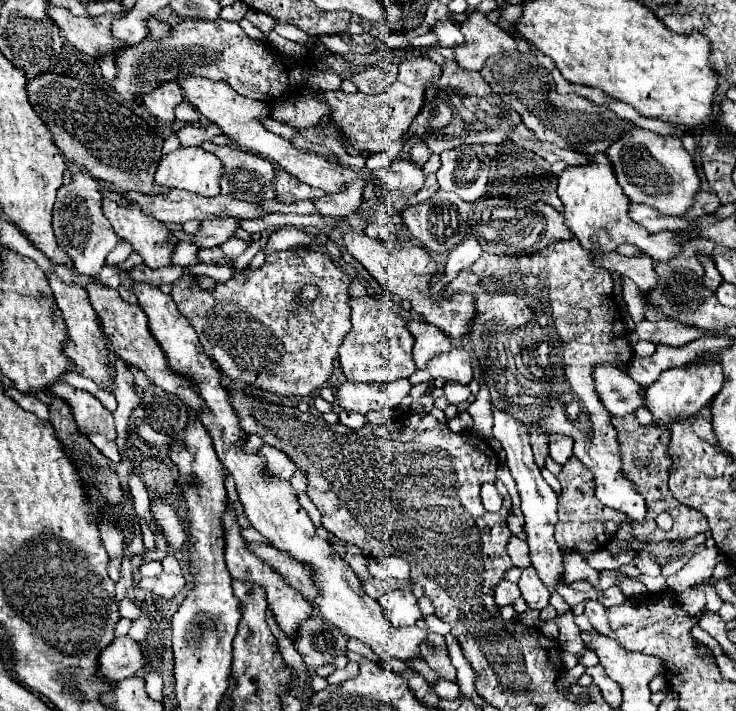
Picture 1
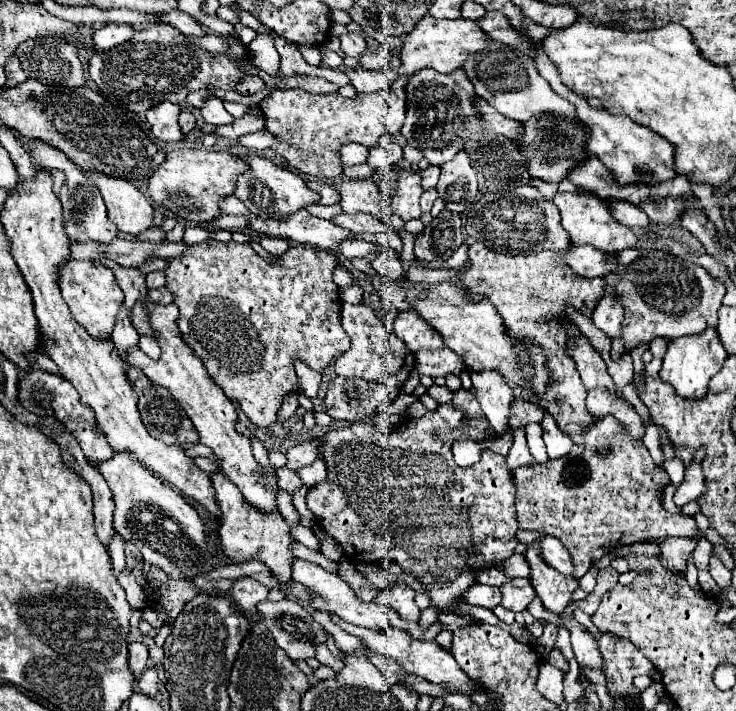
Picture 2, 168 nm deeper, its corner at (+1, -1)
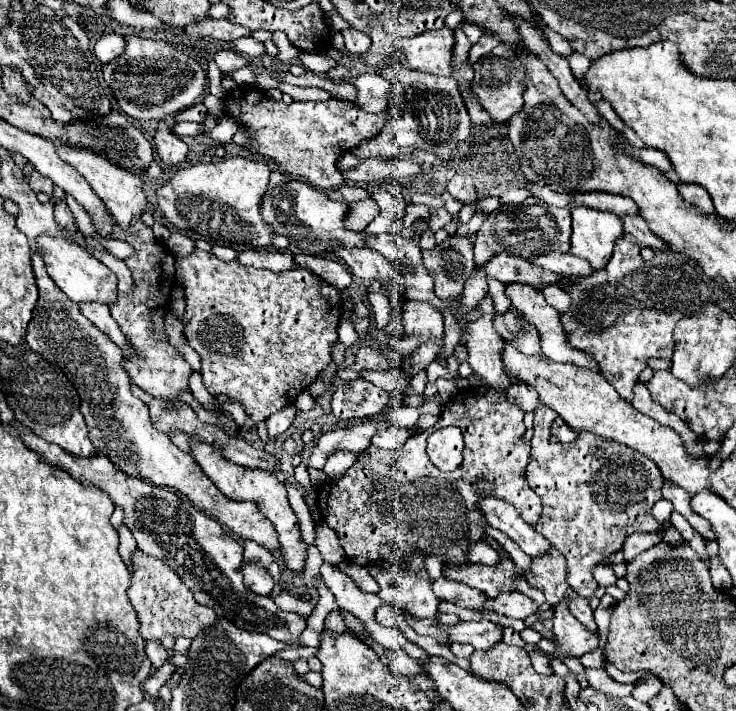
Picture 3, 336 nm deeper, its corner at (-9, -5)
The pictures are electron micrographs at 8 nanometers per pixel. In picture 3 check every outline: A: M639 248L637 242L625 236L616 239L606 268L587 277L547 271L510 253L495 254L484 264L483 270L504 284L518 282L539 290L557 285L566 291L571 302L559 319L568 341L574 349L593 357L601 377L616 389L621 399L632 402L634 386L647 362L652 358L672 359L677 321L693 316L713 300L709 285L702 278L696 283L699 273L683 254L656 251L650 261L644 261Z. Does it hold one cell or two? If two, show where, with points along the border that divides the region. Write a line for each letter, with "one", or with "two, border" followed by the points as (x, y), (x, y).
A: one

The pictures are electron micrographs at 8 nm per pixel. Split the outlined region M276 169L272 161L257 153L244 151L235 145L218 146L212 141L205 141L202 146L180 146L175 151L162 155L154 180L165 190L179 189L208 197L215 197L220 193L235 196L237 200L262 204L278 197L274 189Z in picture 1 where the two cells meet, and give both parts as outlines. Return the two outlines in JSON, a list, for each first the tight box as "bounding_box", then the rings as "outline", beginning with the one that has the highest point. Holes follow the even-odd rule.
[{"bounding_box":[202,141,278,204],"outline":[[[212,141],[202,143],[202,148],[212,152],[223,163],[225,173],[220,179],[221,192],[223,195],[232,195],[237,200],[250,203],[262,204],[266,201],[276,199],[278,193],[275,193],[274,178],[276,166],[267,158],[261,157],[257,153],[244,151],[238,146],[218,146]]]},{"bounding_box":[154,146,224,197],"outline":[[[180,146],[175,151],[162,155],[156,167],[154,180],[165,190],[179,189],[199,193],[202,196],[215,197],[221,192],[220,179],[224,173],[223,163],[212,152],[205,150],[202,146],[189,148]]]}]

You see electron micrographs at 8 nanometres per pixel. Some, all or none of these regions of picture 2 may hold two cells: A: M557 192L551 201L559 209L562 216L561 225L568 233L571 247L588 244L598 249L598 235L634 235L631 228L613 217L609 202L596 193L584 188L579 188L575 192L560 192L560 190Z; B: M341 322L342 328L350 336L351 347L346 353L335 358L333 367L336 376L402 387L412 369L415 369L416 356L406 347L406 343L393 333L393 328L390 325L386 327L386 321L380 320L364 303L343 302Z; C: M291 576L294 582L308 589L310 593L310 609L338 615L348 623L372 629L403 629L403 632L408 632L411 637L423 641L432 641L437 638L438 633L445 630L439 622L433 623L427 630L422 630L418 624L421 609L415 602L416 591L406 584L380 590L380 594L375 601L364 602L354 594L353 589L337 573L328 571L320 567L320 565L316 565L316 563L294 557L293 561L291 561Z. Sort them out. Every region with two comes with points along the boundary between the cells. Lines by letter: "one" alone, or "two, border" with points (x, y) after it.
A: one
B: one
C: two, border (374, 602), (388, 604), (406, 620), (417, 622)

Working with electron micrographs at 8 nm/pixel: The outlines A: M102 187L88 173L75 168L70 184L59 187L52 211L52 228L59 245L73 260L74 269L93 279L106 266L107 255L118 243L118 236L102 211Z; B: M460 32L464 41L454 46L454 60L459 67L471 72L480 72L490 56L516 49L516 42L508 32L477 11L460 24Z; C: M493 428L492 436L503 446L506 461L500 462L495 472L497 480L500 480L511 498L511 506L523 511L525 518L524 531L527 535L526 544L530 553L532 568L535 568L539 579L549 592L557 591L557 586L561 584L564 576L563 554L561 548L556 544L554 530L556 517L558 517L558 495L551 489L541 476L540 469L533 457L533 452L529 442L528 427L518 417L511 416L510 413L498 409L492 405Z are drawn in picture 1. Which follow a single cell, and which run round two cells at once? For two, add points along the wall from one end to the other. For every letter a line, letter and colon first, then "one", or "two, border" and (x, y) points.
A: one
B: one
C: two, border (506, 461), (505, 463), (514, 479), (520, 496), (520, 506)

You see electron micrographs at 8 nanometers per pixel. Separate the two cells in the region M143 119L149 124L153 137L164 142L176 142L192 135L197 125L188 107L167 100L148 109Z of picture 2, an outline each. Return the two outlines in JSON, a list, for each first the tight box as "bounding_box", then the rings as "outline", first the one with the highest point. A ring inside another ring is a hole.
[{"bounding_box":[143,100,187,142],"outline":[[[166,100],[146,111],[143,119],[149,124],[153,137],[164,142],[176,142],[187,137],[180,130],[178,123],[182,107],[181,104],[174,104]]]},{"bounding_box":[178,107,197,136],"outline":[[[182,107],[181,113],[178,116],[178,123],[180,124],[180,130],[182,130],[182,133],[186,136],[192,135],[197,125],[195,115],[191,113],[188,107]]]}]

